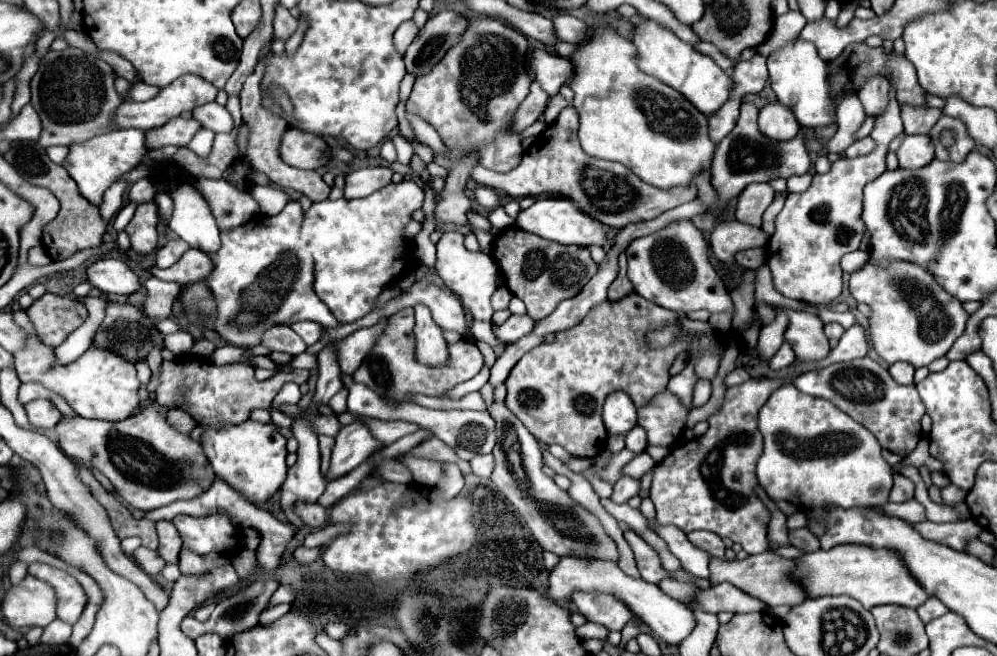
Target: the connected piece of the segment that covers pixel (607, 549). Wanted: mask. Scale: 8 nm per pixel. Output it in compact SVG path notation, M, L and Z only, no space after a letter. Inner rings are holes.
M491 403L489 413L497 423L497 445L493 449L495 469L491 481L517 507L537 543L559 557L575 553L593 559L619 561L617 545L605 533L601 521L581 503L571 499L567 491L559 489L555 481L543 473L539 443L525 429L525 425L513 413L509 413L509 409L503 403Z

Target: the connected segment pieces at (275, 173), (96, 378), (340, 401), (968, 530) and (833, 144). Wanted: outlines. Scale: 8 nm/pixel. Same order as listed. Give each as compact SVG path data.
M269 53L255 65L253 73L247 77L239 97L241 97L241 113L243 113L243 119L247 121L249 129L251 129L251 135L249 135L249 149L247 149L247 155L253 163L255 170L266 174L273 183L277 183L279 187L285 187L285 189L295 189L299 193L303 193L305 197L309 197L311 201L323 201L327 199L331 187L321 179L321 175L317 171L303 171L303 169L297 169L297 167L289 167L287 163L283 163L279 154L279 145L285 129L287 129L287 123L279 117L279 115L273 115L269 113L269 109L263 107L263 97L261 97L261 79L263 79L263 73L265 73L265 59L269 57Z
M17 309L13 311L13 321L27 333L27 345L15 353L15 370L21 383L41 383L49 391L61 395L71 405L71 409L85 419L121 421L135 411L139 405L139 379L135 365L129 365L129 361L117 357L117 353L111 349L97 347L89 347L77 361L69 365L55 365L55 349L37 337L29 315L23 309Z
M347 387L341 389L331 401L329 401L329 409L335 413L335 415L341 415L347 411Z
M973 519L967 521L957 521L957 523L931 523L923 521L913 525L925 539L949 545L957 551L965 551L967 543L971 539L977 539L981 535L981 525L977 525Z
M857 95L845 97L837 107L839 129L837 129L835 137L825 143L825 151L827 153L843 153L855 141L855 133L863 125L863 121L865 121L865 111L863 111L863 105L857 99Z

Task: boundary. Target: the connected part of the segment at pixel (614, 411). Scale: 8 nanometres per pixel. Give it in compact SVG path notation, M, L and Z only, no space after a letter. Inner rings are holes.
M623 391L611 393L603 405L603 423L609 437L627 435L637 425L637 409L631 397Z

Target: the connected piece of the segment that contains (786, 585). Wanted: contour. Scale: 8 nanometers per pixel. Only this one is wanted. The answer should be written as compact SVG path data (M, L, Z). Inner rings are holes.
M771 551L761 553L761 555L749 555L743 561L737 561L737 559L727 561L727 559L719 559L719 557L711 557L709 559L709 571L711 571L709 581L711 581L711 585L719 585L723 581L729 581L735 587L739 587L741 591L749 593L751 597L763 601L769 607L777 607L777 605L791 605L793 607L793 605L799 605L801 601L805 601L805 593L797 583L793 583L787 577L791 565L793 565L793 561L783 559Z

